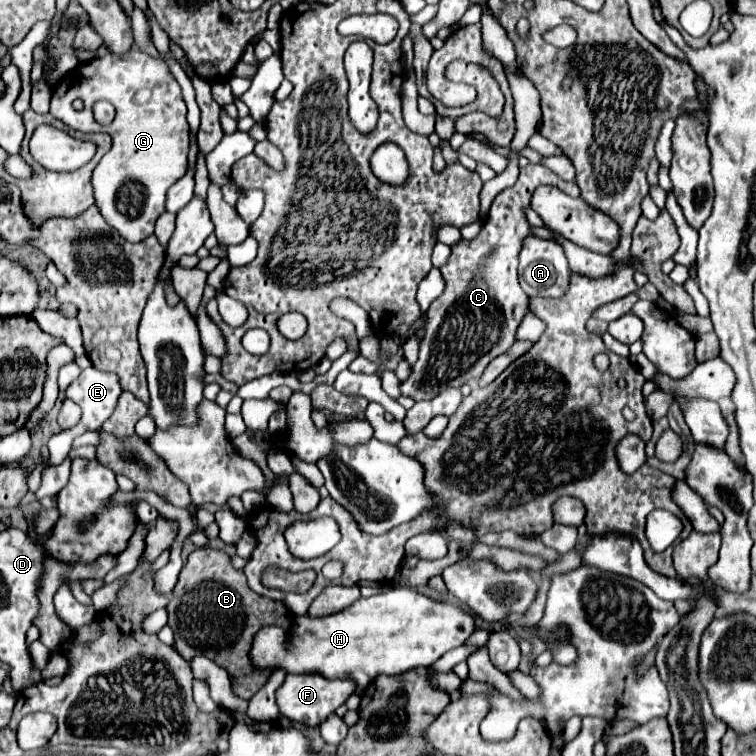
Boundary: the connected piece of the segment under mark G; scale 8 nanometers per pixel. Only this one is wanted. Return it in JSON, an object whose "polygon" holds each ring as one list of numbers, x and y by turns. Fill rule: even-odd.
{"polygon":[[134,5,132,27,136,45,144,51,132,51,128,57,96,57,86,65,78,65,54,89,50,113,64,125,78,131,106,131,112,137,112,149,102,157,92,173,94,199,112,229,130,243,140,243,154,233,154,221,164,213,166,191,188,171,188,123,186,103,180,85,174,79,166,61,160,57,154,43,148,39,144,13],[110,101,116,107,116,117,110,125,94,121,94,103]]}

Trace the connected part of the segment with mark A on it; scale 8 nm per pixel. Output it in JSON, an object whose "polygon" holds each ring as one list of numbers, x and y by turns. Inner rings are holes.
{"polygon":[[526,237,520,251,518,275,522,289,530,297,558,299,570,285,570,269,562,247,538,237]]}

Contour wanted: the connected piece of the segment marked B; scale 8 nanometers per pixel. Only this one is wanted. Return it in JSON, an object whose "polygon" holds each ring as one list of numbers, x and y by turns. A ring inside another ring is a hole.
{"polygon":[[200,547,190,553,170,595,166,611,168,625,174,629,172,647,182,655,182,659,192,661,200,653,206,655,228,671,234,695,242,699,250,699,268,681,270,675,270,671,256,671,248,659,252,637,264,625,290,627,292,623,292,613,288,613,284,605,254,593,246,583,244,571,236,571,224,551,210,547]]}

